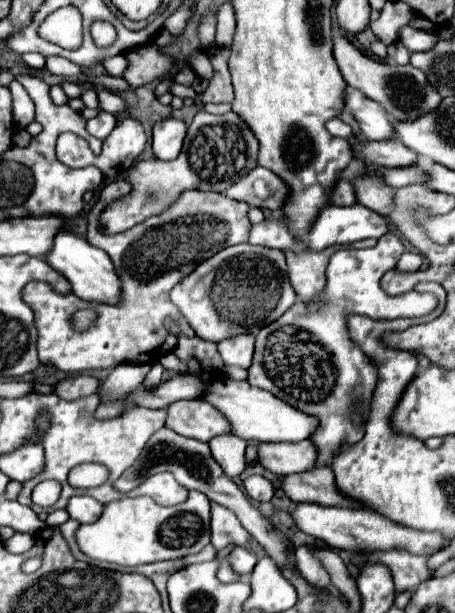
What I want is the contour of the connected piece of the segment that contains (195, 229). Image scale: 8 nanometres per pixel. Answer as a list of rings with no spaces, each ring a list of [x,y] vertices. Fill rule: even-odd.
[[[124,179],[108,183],[98,195],[88,211],[88,233],[86,239],[90,245],[106,251],[114,263],[116,275],[122,283],[122,295],[118,305],[106,305],[98,301],[78,299],[74,293],[60,295],[54,293],[52,285],[46,281],[30,281],[22,295],[28,307],[34,311],[34,323],[38,329],[38,357],[42,365],[54,365],[66,373],[82,373],[90,369],[116,367],[118,363],[156,363],[162,355],[170,353],[178,337],[166,331],[164,319],[172,317],[186,337],[192,337],[194,331],[180,317],[180,311],[170,301],[170,289],[188,277],[214,247],[230,247],[248,241],[250,221],[246,217],[248,205],[236,199],[228,199],[220,193],[204,191],[184,191],[176,205],[166,209],[160,215],[148,217],[140,225],[118,233],[102,235],[98,231],[98,215],[104,203],[110,203],[130,193],[130,183]],[[198,237],[198,249],[186,261],[182,249]],[[78,309],[94,309],[96,321],[86,331],[74,331],[72,315]]]

